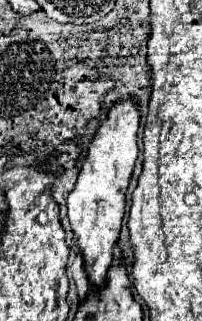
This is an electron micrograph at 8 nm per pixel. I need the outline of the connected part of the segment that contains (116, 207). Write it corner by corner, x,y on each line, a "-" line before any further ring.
123,98
115,102
107,118
99,124
87,158
81,166
75,188
67,198
71,228
77,234
77,246
85,260
85,272
93,286
103,286
107,270
113,262
113,246
119,238
121,218
125,208
125,192
131,180
131,172
137,160
137,132
139,132
141,112
133,98

